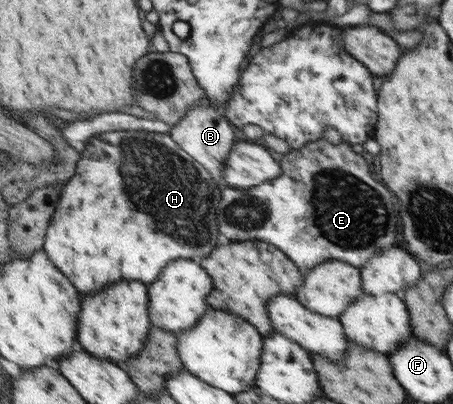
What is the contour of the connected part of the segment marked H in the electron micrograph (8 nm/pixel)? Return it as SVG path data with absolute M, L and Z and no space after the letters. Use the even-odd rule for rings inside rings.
M104 132L90 138L83 152L77 164L78 172L62 191L43 246L80 294L96 294L122 278L141 280L147 285L155 283L173 260L182 257L201 264L201 260L219 245L216 210L223 189L220 190L219 182L171 137L171 133Z

